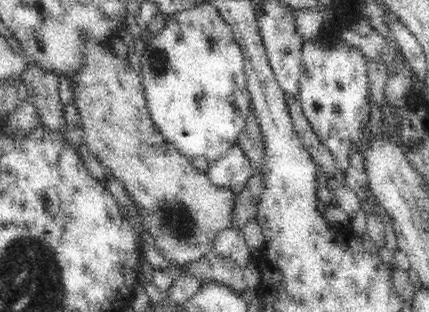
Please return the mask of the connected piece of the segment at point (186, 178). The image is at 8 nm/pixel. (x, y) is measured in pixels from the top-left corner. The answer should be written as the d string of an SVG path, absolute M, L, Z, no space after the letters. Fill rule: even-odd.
M95 40L84 41L85 63L78 69L76 78L72 77L74 86L74 105L81 118L83 140L87 148L101 159L103 165L111 170L113 177L120 181L127 193L131 194L133 204L139 208L143 223L151 237L156 239L154 245L176 268L201 259L217 233L232 225L233 207L237 194L229 188L219 188L207 177L193 169L191 159L181 154L177 147L173 150L164 148L165 136L157 130L146 104L145 90L140 72L136 71L128 59L117 56L109 44L97 44Z

